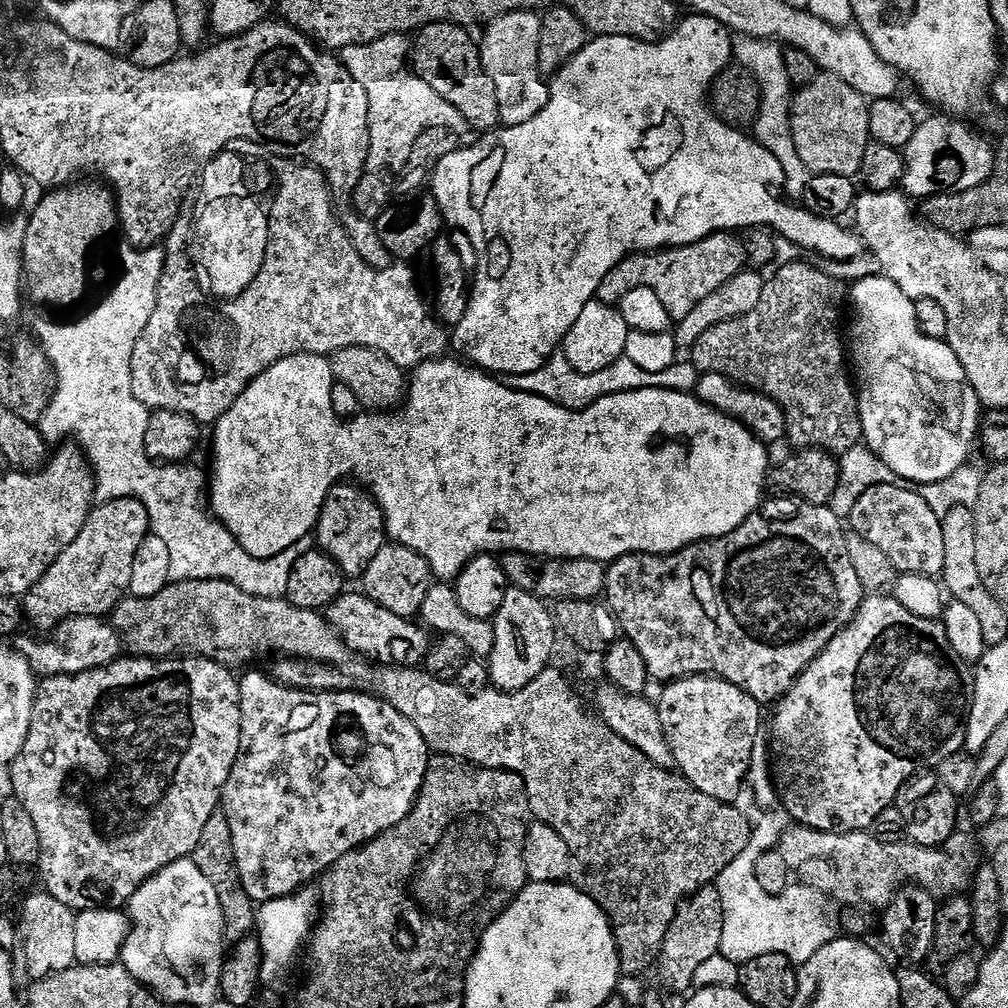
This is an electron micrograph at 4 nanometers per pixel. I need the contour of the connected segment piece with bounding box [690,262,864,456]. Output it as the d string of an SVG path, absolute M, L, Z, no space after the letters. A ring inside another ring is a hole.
M804 263L782 267L772 280L765 283L758 308L750 316L723 323L704 334L691 349L690 360L701 375L722 374L736 384L764 393L778 402L788 422L787 441L797 451L815 449L841 456L859 447L864 434L862 404L848 376L848 354L840 332L840 310L843 304L845 307L848 290L841 281L838 283L826 273Z

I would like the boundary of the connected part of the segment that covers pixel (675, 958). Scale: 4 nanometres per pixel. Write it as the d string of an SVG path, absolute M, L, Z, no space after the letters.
M715 886L698 890L688 899L683 900L679 910L676 911L674 922L670 922L670 930L666 930L666 938L660 947L658 969L660 968L661 978L680 992L686 991L687 988L691 989L698 966L719 953L722 928L722 896Z

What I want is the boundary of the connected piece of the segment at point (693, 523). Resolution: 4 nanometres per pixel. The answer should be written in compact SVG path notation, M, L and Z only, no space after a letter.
M305 354L305 355L302 355L302 356L291 356L291 357L290 357L290 358L288 358L288 359L286 359L286 360L283 360L283 361L282 361L282 362L280 362L280 363L278 363L278 364L275 364L275 365L274 365L274 366L272 366L272 367L271 367L271 368L270 368L270 370L268 370L268 371L266 371L266 372L263 372L263 374L262 374L262 375L260 375L260 377L259 377L259 378L257 378L257 380L255 380L255 382L254 382L254 383L253 383L253 384L251 384L251 386L250 386L250 387L249 387L249 388L248 388L248 389L247 389L247 391L245 391L245 392L244 392L244 393L243 393L243 395L241 395L241 396L240 396L240 398L239 398L239 400L238 400L238 402L236 402L236 403L235 403L235 404L234 404L234 406L233 406L233 407L232 407L232 408L231 408L231 409L230 409L230 411L228 411L228 413L226 413L226 415L225 415L225 416L223 416L223 417L222 417L222 418L221 418L221 420L218 420L218 421L216 421L216 423L215 423L215 425L214 425L214 431L216 431L216 437L214 437L214 438L213 438L213 440L212 440L212 452L213 452L213 456L212 456L212 472L211 472L211 468L210 468L210 508L211 508L211 511L212 511L212 512L213 512L213 513L214 513L214 515L215 515L215 517L216 517L216 519L217 519L217 520L219 520L219 521L220 521L220 523L221 523L221 524L225 524L225 525L226 525L226 527L228 527L228 529L229 529L229 530L230 530L230 534L234 534L234 538L235 538L235 539L236 539L236 540L237 540L237 542L239 542L239 543L240 543L240 545L241 545L241 546L242 546L242 547L243 547L243 548L244 548L244 549L245 549L245 550L246 550L246 551L248 551L248 553L249 553L249 554L251 554L251 555L252 555L252 556L253 556L253 557L254 557L254 558L258 558L258 559L259 559L259 560L269 560L269 559L270 559L270 558L271 558L271 556L277 556L277 555L278 555L278 554L282 554L282 553L283 553L283 552L284 552L284 551L286 551L286 549L288 549L288 548L293 548L293 547L294 547L294 546L295 546L295 545L296 545L296 543L298 543L298 541L300 541L300 540L302 540L302 539L305 539L305 537L307 537L307 536L308 536L308 535L309 535L309 533L311 533L311 532L312 532L312 531L313 531L313 529L315 529L315 527L316 527L316 519L317 519L317 518L319 518L319 516L320 516L320 511L321 511L321 510L322 510L322 506L323 506L323 505L324 505L324 503L325 503L325 502L326 502L326 498L327 498L327 497L328 497L328 491L330 491L330 490L331 490L331 489L332 489L332 488L335 488L335 487L336 487L336 485L337 485L337 484L339 484L339 483L341 483L341 481L343 481L343 480L344 480L344 479L345 479L345 478L348 478L348 477L351 477L351 479L352 479L352 480L353 480L353 481L356 481L356 482L359 482L359 483L360 483L360 484L361 484L361 485L363 485L363 487L364 487L364 488L365 488L365 489L367 489L367 491L369 491L369 492L371 492L371 493L372 493L372 496L373 496L373 498L374 498L374 499L376 499L376 501L377 501L377 502L378 502L378 504L379 504L379 506L380 506L380 509L381 509L381 510L382 510L382 511L384 511L384 521L385 521L385 522L386 522L386 526L387 526L387 527L388 527L388 531L387 531L387 533L386 533L386 536L387 536L387 539L388 539L388 540L389 540L389 541L392 541L392 542L395 542L395 543L397 543L397 544L401 544L401 545L402 545L402 546L406 546L406 547L407 547L407 548L409 548L409 549L410 549L410 550L414 550L414 551L415 551L415 552L417 552L417 553L418 553L418 554L422 554L422 558L426 558L426 562L427 562L427 563L428 563L428 565L429 565L429 566L431 566L431 568L432 568L432 574L433 574L433 577L435 577L435 579L436 579L436 580L437 580L437 581L440 581L440 582L452 582L452 581L455 581L455 579L456 579L456 577L457 577L457 576L459 576L459 575L460 575L460 573L461 573L461 572L463 572L463 570L464 570L464 568L465 568L465 567L466 567L466 566L467 566L467 565L468 565L468 564L469 564L469 562L471 562L471 560L474 560L474 559L476 559L476 557L478 557L478 556L483 556L483 555L485 555L485 554L507 554L507 553L509 553L509 552L521 552L521 553L522 553L522 554L526 554L526 555L527 555L527 556L543 556L543 557L545 557L545 558L547 558L547 559L549 559L549 560L577 560L577 559L578 559L578 558L590 558L590 559L591 559L591 560L599 560L599 561L601 561L601 562L611 562L611 561L614 561L614 560L620 560L620 559L622 559L622 558L623 558L623 557L624 557L624 556L629 556L629 555L630 555L630 554L634 554L634 553L635 553L635 552L651 552L651 553L652 553L652 555L653 555L653 556L663 556L663 555L665 555L665 554L671 554L671 553L673 553L673 552L681 552L681 551L682 551L682 549L683 549L683 548L686 548L686 547L688 547L688 545L690 545L690 544L698 544L698 543L701 543L701 542L703 542L703 541L705 541L705 540L719 540L719 539L720 539L720 537L722 537L722 536L728 536L728 535L730 535L730 534L731 534L731 533L732 533L732 532L733 532L733 530L734 530L734 529L735 529L735 528L737 528L737 527L738 527L738 526L742 526L742 525L743 525L743 524L744 524L744 522L745 522L745 520L747 520L747 519L748 519L748 517L749 517L749 516L751 516L751 515L752 515L752 513L753 513L753 512L755 512L755 511L756 511L756 509L757 509L757 508L759 508L759 507L760 507L760 505L761 505L761 503L762 503L762 497L763 497L763 496L764 496L764 495L765 495L765 493L764 493L764 494L763 494L763 492L764 492L764 479L766 479L766 478L767 478L767 476L768 476L768 478L769 478L769 476L770 476L770 470L769 470L769 474L768 474L768 452L767 452L767 450L766 450L766 449L764 449L764 448L767 448L767 447L766 447L766 444L765 444L765 441L763 441L763 440L760 440L760 439L758 439L758 437L756 437L756 436L755 436L755 435L754 435L754 433L753 433L753 432L752 432L752 431L750 431L750 429L748 429L748 428L747 428L747 426L745 426L745 424L740 424L740 423L738 423L738 421L737 421L737 420L735 420L735 419L734 419L734 418L730 418L730 417L729 417L729 416L727 416L727 415L726 415L726 414L722 414L722 413L721 413L721 412L719 412L719 411L718 411L718 410L714 410L714 409L713 409L713 408L711 408L711 407L710 407L710 406L706 406L706 405L705 405L705 404L703 404L703 402L701 402L701 400L698 400L698 399L696 399L696 397L695 397L695 395L692 395L692 394L689 394L689 393L686 393L686 392L672 392L672 391L670 391L670 390L669 390L669 389L668 389L668 388L647 388L647 389L646 389L646 390L634 390L634 391L633 391L633 392L623 392L623 393L622 393L622 394L614 394L614 395L613 395L613 396L607 396L607 397L606 397L606 398L602 398L602 399L601 399L601 400L599 400L599 402L597 402L597 404L595 404L595 405L594 405L594 406L590 406L590 407L589 407L589 408L585 408L585 409L584 409L584 411L583 411L583 412L572 412L572 411L571 411L571 410L569 410L569 408L563 408L563 407L562 407L562 406L558 406L558 405L557 405L557 404L555 404L555 403L554 403L554 402L550 402L550 401L549 401L549 400L547 400L547 399L546 399L546 398L538 398L538 397L537 397L537 396L535 396L535 395L534 395L534 394L526 394L526 393L525 393L525 392L519 392L519 390L517 390L517 389L516 389L516 388L514 388L514 387L511 387L511 386L509 386L509 385L508 385L508 384L507 384L507 383L505 383L505 381L504 381L504 380L503 380L503 379L500 379L500 378L497 378L497 377L496 377L496 376L495 376L495 375L492 375L492 374L489 374L489 373L487 373L487 372L485 372L485 371L483 371L483 370L481 370L481 369L479 369L479 368L477 368L477 367L475 367L475 366L469 366L469 365L468 365L468 364L467 364L467 363L464 363L464 362L461 362L461 361L460 361L460 360L459 360L459 359L456 359L456 360L457 360L457 361L456 361L456 360L448 360L448 359L449 359L449 358L437 358L437 359L435 359L435 360L428 360L428 361L426 361L426 363L425 363L425 364L419 364L419 365L418 365L418 367L417 367L417 368L415 368L415 369L414 369L414 371L413 371L413 372L412 372L412 373L411 373L411 376L410 376L410 387L409 387L409 388L408 388L408 389L407 389L407 392L406 392L406 399L405 399L405 401L404 401L404 403L403 403L403 405L402 405L402 407L401 407L401 408L400 408L400 409L399 409L399 411L397 411L397 412L396 412L396 413L395 413L395 414L361 414L361 415L359 415L359 416L357 416L357 417L356 417L356 419L354 419L354 420L350 420L350 421L347 421L347 422L345 422L345 421L343 421L343 420L339 420L339 418L337 418L337 416L336 416L336 415L335 415L335 414L334 414L334 402L330 402L330 394L331 394L331 393L332 393L332 385L333 385L333 383L334 383L334 377L333 377L333 374L332 374L332 366L331 366L331 363L329 363L329 361L328 361L328 360L327 360L327 359L325 359L325 357L323 357L323 356L309 356L309 355L307 355L307 354Z

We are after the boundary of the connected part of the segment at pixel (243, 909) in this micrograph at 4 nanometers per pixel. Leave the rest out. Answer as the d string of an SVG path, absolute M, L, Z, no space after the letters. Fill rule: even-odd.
M217 810L206 822L202 830L202 842L198 842L194 859L198 870L206 874L207 880L218 890L218 902L222 906L224 919L224 939L228 942L243 940L245 936L253 935L256 926L257 901L250 898L246 892L238 870L238 862L234 858L234 842L230 834L230 822L222 810Z

